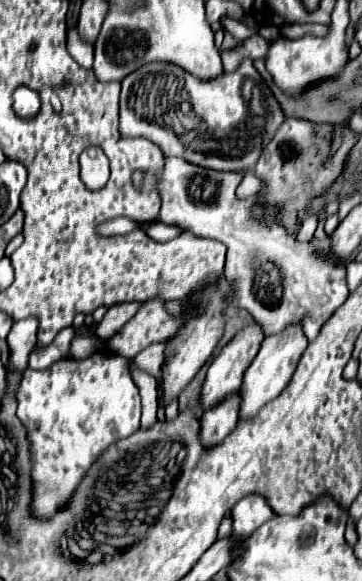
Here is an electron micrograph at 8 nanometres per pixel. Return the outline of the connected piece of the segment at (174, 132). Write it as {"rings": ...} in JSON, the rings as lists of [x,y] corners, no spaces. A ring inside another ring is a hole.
{"rings":[[[245,59],[235,73],[223,73],[211,81],[197,79],[185,69],[169,63],[151,63],[149,67],[151,69],[145,71],[145,77],[137,79],[135,73],[131,73],[121,81],[119,131],[125,137],[143,137],[153,141],[161,147],[165,157],[183,157],[195,165],[217,171],[251,171],[257,165],[265,143],[273,139],[281,121],[287,119],[279,101],[249,59]],[[227,145],[231,145],[231,157],[223,155],[223,147]]]}

